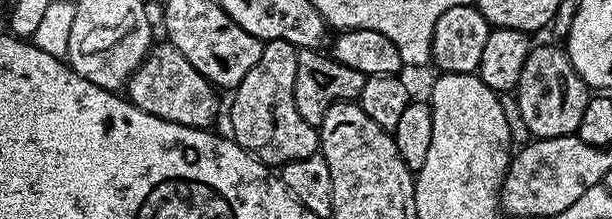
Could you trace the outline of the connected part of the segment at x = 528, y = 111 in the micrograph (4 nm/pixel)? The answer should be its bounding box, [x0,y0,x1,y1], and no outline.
[516,44,592,139]

